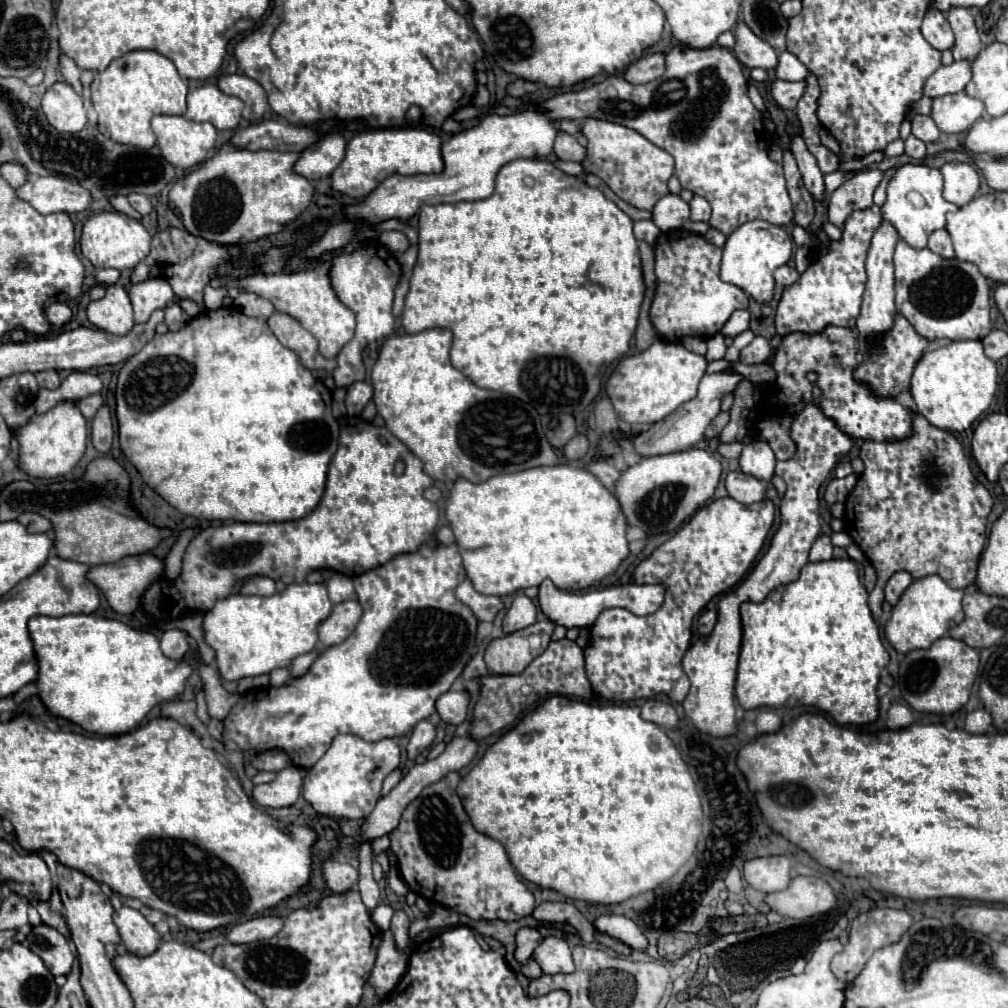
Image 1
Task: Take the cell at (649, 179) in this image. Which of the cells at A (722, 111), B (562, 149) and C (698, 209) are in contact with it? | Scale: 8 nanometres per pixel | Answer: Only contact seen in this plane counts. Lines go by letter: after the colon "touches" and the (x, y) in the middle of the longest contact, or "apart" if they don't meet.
A: touches (636, 132)
B: touches (585, 153)
C: apart

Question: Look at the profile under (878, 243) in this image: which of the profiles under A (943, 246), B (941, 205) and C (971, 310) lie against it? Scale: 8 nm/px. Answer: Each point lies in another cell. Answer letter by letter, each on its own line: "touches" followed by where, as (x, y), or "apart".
A: apart
B: touches (894, 227)
C: touches (893, 275)

